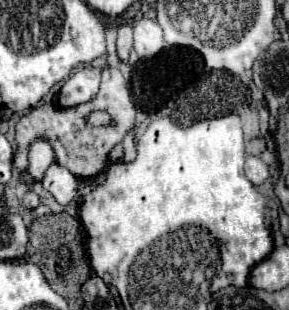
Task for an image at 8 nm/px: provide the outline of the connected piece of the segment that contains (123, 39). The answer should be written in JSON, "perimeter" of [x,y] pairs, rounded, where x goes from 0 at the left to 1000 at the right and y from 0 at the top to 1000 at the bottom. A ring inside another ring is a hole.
{"perimeter":[[[457,81],[408,87],[408,126],[401,126],[401,177],[422,203],[443,203],[443,177],[457,165]]]}

